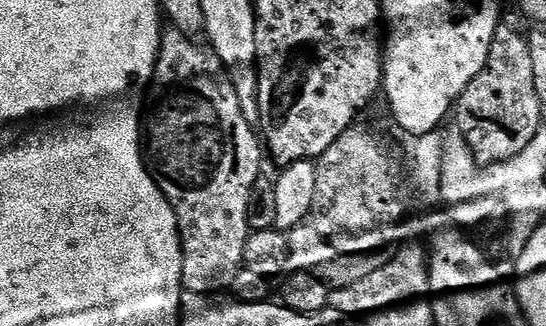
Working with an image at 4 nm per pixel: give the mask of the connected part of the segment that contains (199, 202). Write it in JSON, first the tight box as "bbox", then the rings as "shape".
{"bbox":[143,26,262,294],"shape":[[[172,26],[161,33],[161,49],[143,104],[147,109],[143,116],[145,166],[171,202],[181,231],[181,287],[186,292],[210,294],[232,289],[235,274],[243,267],[243,246],[251,231],[249,203],[261,176],[262,141],[254,125],[247,122],[221,59],[208,43],[198,42]]]}

